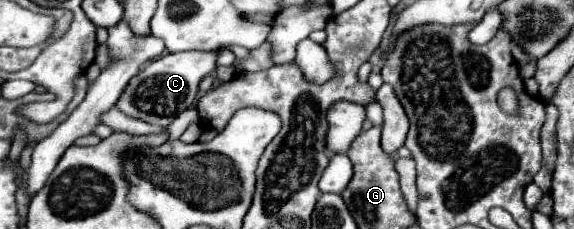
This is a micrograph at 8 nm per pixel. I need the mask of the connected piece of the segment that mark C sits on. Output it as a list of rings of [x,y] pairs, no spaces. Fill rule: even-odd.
[[[221,49],[215,51],[183,51],[183,53],[167,53],[161,59],[149,63],[141,69],[123,91],[117,107],[129,117],[143,119],[147,123],[157,123],[161,127],[169,127],[173,119],[189,109],[195,103],[199,81],[209,75],[217,67],[217,57]]]

